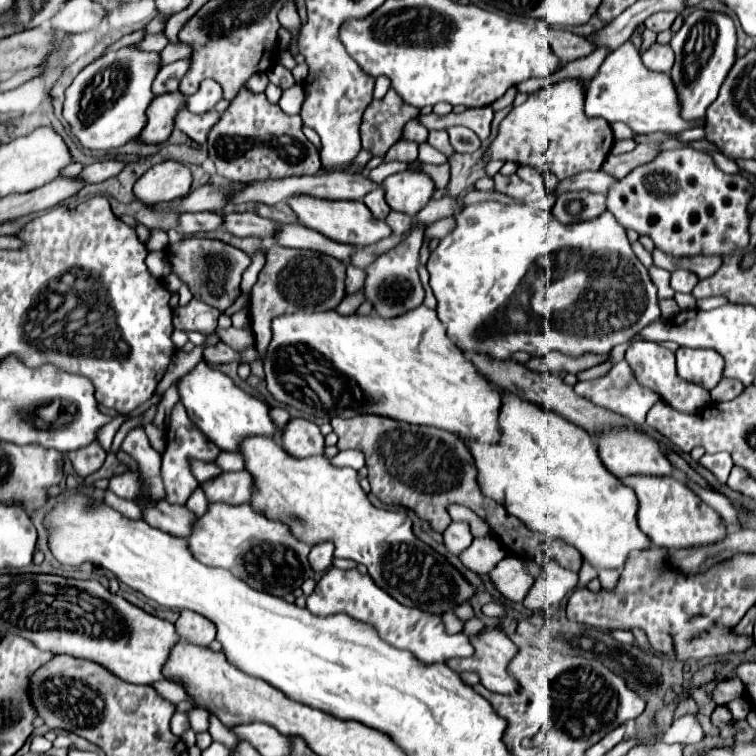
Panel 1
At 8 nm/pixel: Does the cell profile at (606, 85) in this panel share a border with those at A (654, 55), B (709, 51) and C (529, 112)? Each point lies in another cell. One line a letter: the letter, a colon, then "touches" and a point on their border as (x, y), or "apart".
A: touches (649, 68)
B: touches (678, 105)
C: touches (584, 109)

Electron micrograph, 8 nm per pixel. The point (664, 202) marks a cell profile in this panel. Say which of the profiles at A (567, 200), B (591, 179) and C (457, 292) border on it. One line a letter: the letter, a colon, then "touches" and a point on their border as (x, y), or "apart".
A: touches (606, 201)
B: touches (611, 187)
C: touches (616, 219)

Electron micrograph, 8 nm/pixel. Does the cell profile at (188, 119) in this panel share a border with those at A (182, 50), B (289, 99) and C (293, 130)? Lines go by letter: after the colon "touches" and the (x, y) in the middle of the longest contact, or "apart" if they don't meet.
A: apart
B: apart
C: touches (211, 128)

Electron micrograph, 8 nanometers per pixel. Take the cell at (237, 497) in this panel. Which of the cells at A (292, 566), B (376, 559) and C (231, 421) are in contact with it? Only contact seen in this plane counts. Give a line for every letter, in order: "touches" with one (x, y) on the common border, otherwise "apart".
A: touches (228, 503)
B: touches (251, 484)
C: apart

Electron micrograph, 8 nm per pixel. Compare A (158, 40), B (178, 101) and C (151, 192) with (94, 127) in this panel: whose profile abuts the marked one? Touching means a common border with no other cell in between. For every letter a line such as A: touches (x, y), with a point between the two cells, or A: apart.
A: touches (146, 50)
B: touches (147, 117)
C: apart

